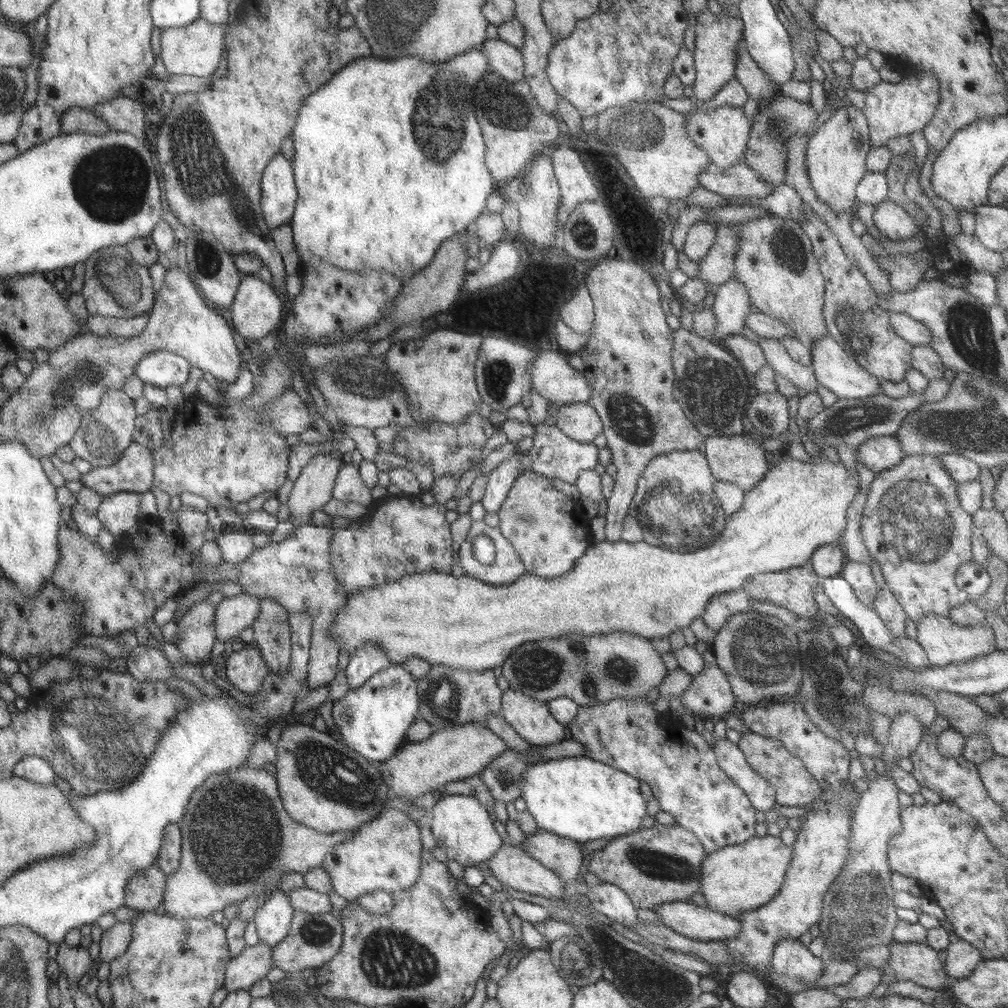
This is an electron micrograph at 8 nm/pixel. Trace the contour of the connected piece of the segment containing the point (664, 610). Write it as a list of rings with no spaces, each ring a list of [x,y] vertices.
[[[785,453],[784,457],[769,469],[763,480],[754,489],[744,494],[742,508],[736,510],[734,514],[729,515],[727,525],[724,526],[720,537],[716,538],[710,546],[706,546],[702,550],[678,552],[665,549],[664,547],[654,546],[644,540],[637,543],[629,543],[622,540],[608,542],[605,540],[593,543],[587,549],[587,552],[583,554],[583,557],[576,561],[575,568],[570,573],[562,574],[562,576],[556,578],[542,578],[526,572],[518,577],[514,583],[504,586],[488,585],[487,583],[481,582],[480,579],[475,579],[465,574],[456,576],[452,572],[450,574],[444,574],[432,570],[409,574],[408,576],[396,579],[395,582],[386,582],[383,586],[362,590],[362,592],[358,592],[356,595],[349,596],[347,605],[342,610],[339,610],[338,618],[335,618],[334,625],[331,626],[331,634],[339,641],[338,646],[340,646],[340,649],[343,647],[350,655],[356,650],[364,649],[369,644],[375,644],[376,647],[382,647],[386,651],[388,658],[392,660],[392,664],[402,665],[412,658],[420,658],[421,660],[430,662],[432,665],[474,671],[486,671],[502,667],[507,662],[513,650],[519,648],[524,643],[547,640],[548,638],[560,638],[564,634],[581,633],[584,636],[594,636],[626,632],[647,639],[648,641],[654,637],[668,637],[671,633],[682,631],[684,627],[688,627],[694,619],[702,617],[713,597],[742,589],[750,577],[755,577],[758,574],[777,573],[788,568],[804,566],[806,562],[811,560],[811,555],[820,547],[828,544],[837,544],[847,526],[848,508],[850,508],[850,504],[852,504],[856,494],[858,494],[858,473],[857,471],[848,469],[842,461],[833,462],[830,458],[822,455],[820,456],[820,460],[815,464],[794,460],[789,454]]]

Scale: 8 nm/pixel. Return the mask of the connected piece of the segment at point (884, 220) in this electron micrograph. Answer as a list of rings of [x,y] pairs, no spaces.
[[[892,201],[878,203],[872,217],[878,230],[893,242],[910,239],[920,230],[910,213]]]

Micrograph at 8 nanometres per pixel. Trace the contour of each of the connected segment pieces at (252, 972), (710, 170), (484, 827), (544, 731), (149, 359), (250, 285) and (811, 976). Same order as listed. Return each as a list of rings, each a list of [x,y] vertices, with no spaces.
[[[264,941],[247,946],[236,958],[231,958],[224,974],[224,988],[228,992],[252,991],[265,979],[268,970],[274,967],[272,948]]]
[[[745,162],[733,168],[722,169],[709,165],[699,176],[699,184],[709,192],[724,198],[766,198],[774,188]]]
[[[443,795],[437,797],[433,806],[431,830],[436,846],[447,853],[450,860],[456,860],[464,867],[474,867],[494,857],[502,848],[502,837],[492,826],[492,818],[483,803],[474,796]]]
[[[512,687],[504,692],[500,714],[518,736],[531,745],[548,746],[566,740],[566,728],[551,713],[547,703]]]
[[[159,350],[148,353],[134,370],[145,384],[166,389],[168,386],[182,387],[188,382],[192,365],[172,351]]]
[[[244,275],[235,294],[231,326],[242,337],[260,340],[282,322],[284,300],[276,294],[273,283],[262,282],[258,275]]]
[[[784,937],[776,944],[770,962],[778,975],[814,983],[822,973],[824,959],[816,957],[799,938]]]

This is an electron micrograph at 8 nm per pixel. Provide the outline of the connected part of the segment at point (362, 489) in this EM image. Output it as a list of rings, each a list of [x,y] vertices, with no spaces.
[[[343,463],[339,469],[338,480],[335,482],[334,497],[345,504],[354,502],[367,508],[374,502],[371,488],[360,480],[358,468],[352,463]]]

